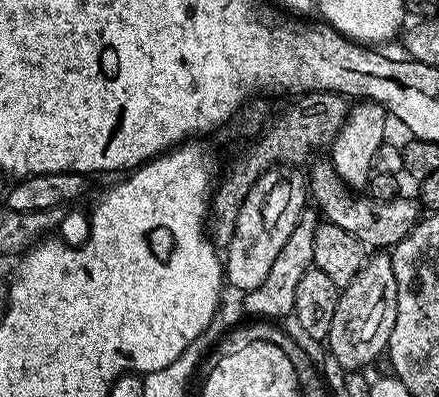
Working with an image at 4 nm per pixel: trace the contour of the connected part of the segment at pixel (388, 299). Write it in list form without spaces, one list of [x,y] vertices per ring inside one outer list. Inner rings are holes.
[[[378,251],[367,258],[367,263],[361,271],[341,290],[336,305],[336,313],[332,315],[332,329],[328,336],[329,354],[343,372],[361,372],[369,363],[387,354],[392,337],[392,325],[396,325],[396,305],[398,304],[398,286],[393,256],[384,251]]]

